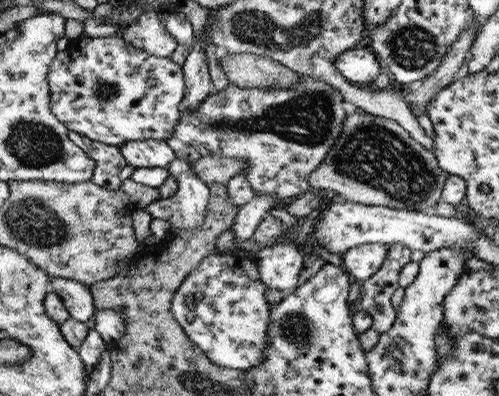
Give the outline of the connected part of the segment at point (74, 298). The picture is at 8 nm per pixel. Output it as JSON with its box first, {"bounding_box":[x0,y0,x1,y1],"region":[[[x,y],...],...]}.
{"bounding_box":[52,277,97,323],"region":[[[54,277],[52,279],[53,292],[61,295],[68,305],[72,317],[85,323],[94,319],[97,311],[93,291],[86,283]]]}

